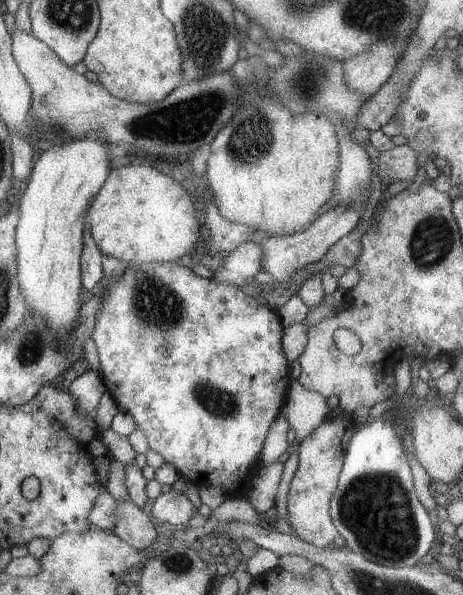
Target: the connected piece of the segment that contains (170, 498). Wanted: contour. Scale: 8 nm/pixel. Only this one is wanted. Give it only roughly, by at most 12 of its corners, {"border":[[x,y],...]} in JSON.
{"border":[[175,491],[161,493],[150,517],[183,526],[195,508]]}

